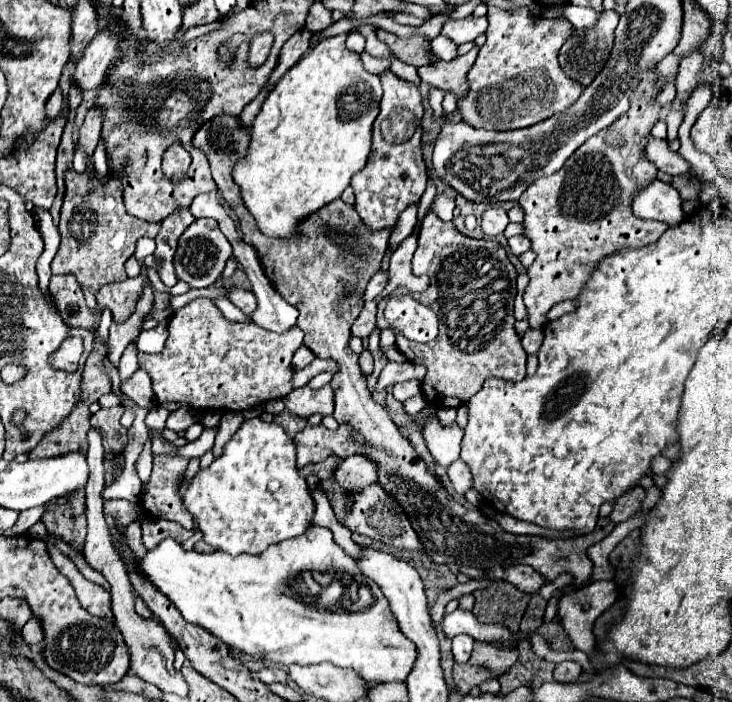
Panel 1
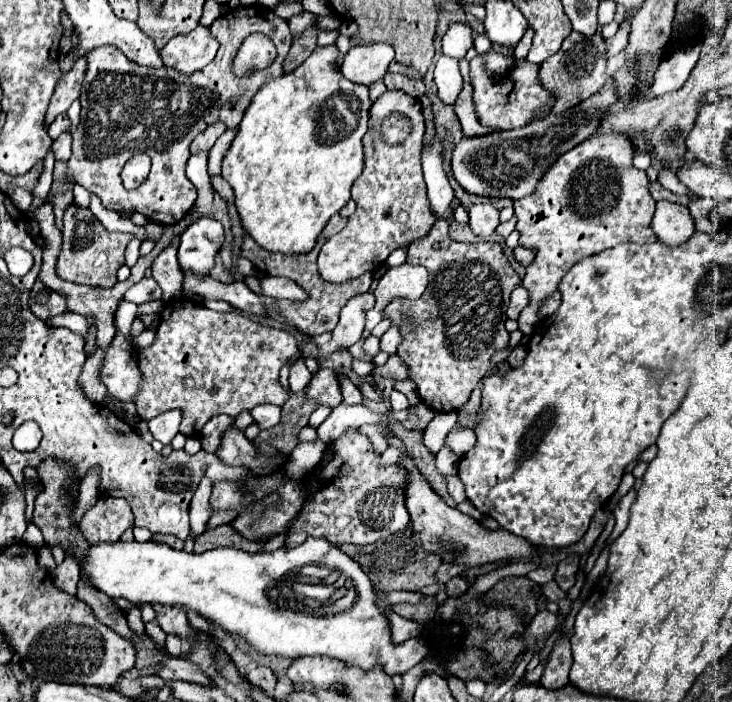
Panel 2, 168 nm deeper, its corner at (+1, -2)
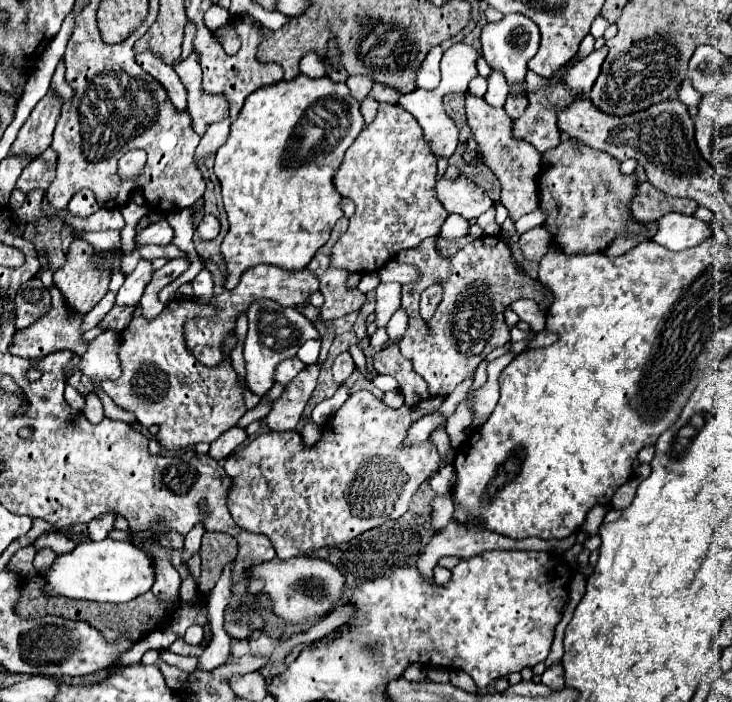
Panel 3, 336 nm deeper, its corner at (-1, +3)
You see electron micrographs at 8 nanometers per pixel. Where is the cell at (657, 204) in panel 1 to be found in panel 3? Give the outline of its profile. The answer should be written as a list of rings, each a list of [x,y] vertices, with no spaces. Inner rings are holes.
[[[668,213],[658,219],[658,233],[654,235],[654,241],[670,251],[682,251],[704,243],[710,235],[712,231],[704,221],[692,215]]]

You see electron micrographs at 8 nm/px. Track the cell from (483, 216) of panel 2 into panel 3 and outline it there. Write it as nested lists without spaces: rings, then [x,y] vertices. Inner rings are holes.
[[[462,175],[454,181],[444,177],[436,179],[434,193],[448,215],[458,213],[464,219],[476,219],[492,207],[492,199],[484,193],[484,189]]]

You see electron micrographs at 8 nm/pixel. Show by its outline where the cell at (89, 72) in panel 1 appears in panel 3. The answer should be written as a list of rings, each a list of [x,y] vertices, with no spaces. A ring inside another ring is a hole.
[[[50,91],[44,99],[38,101],[26,123],[22,125],[18,139],[10,147],[10,155],[30,155],[32,159],[44,153],[52,143],[52,133],[58,123],[62,101]]]

